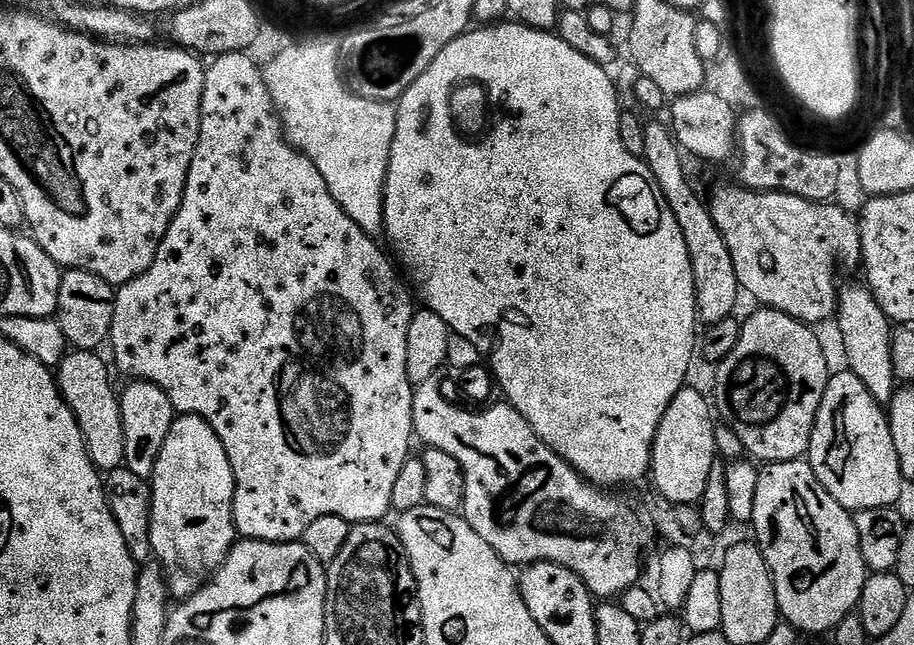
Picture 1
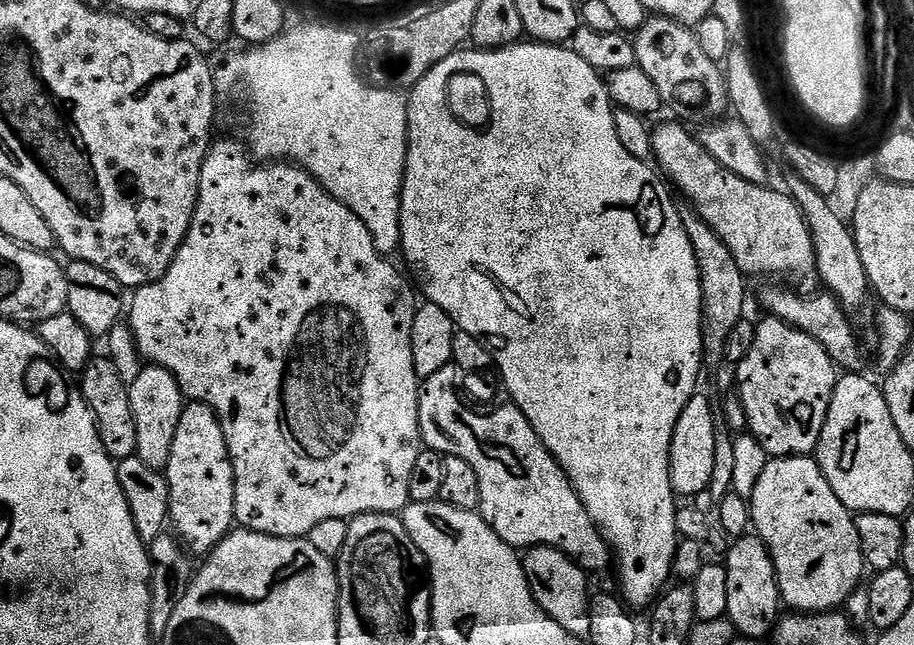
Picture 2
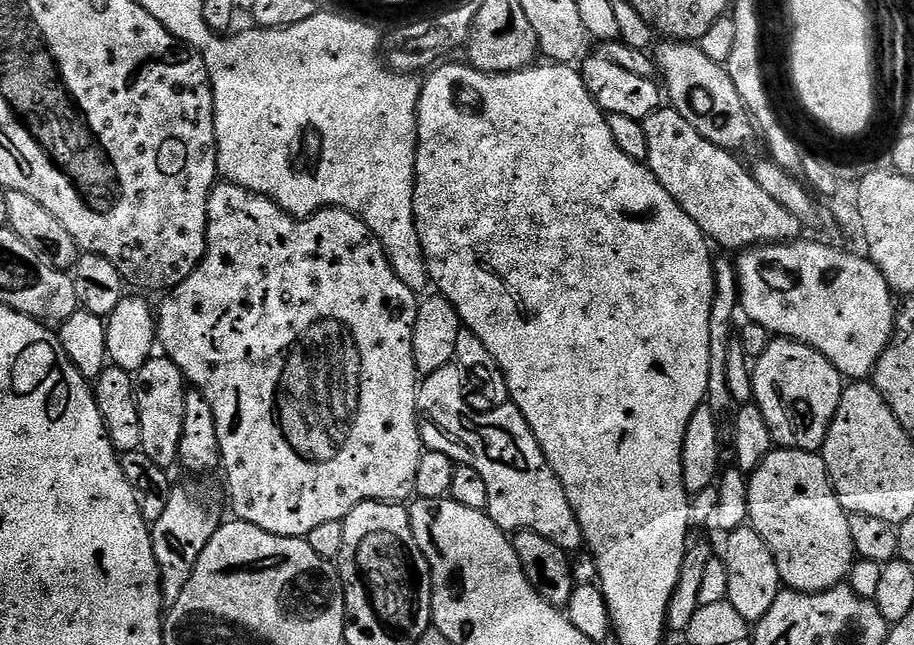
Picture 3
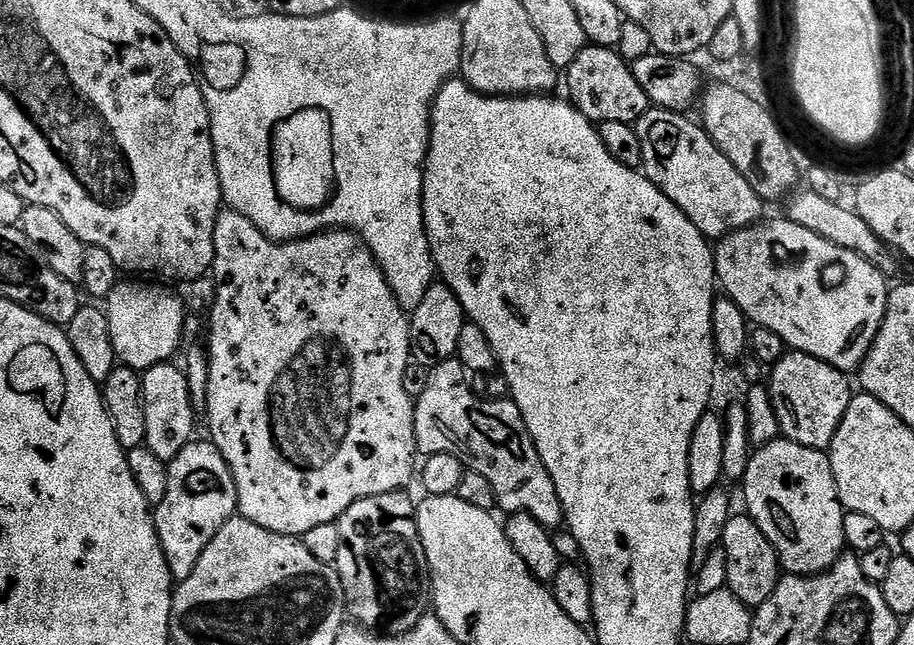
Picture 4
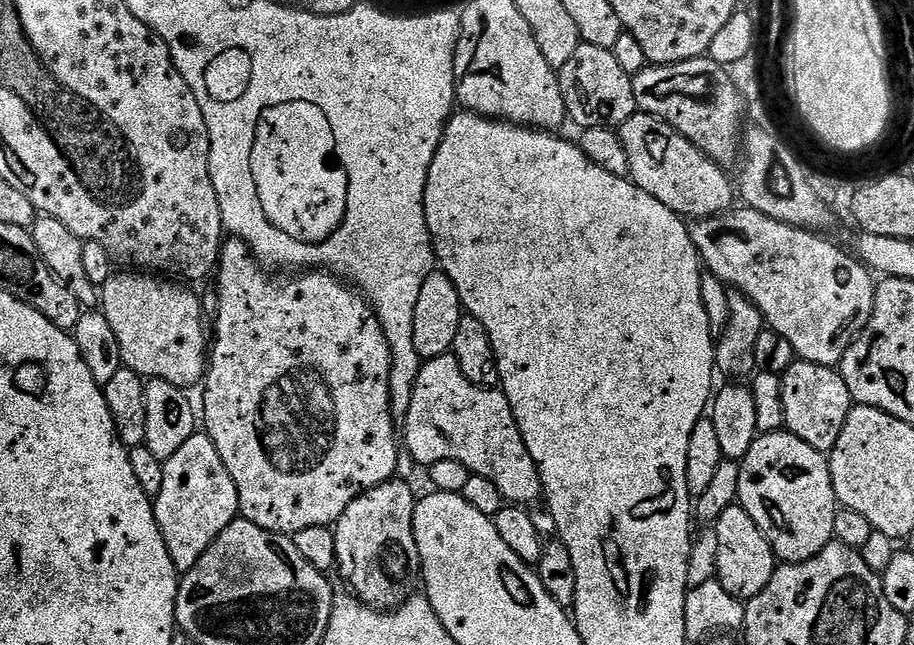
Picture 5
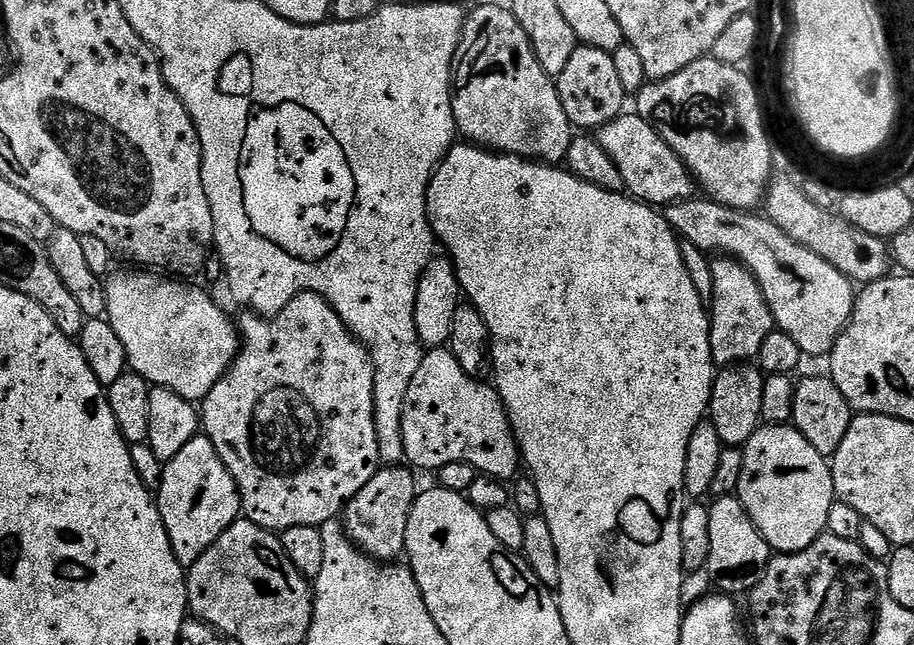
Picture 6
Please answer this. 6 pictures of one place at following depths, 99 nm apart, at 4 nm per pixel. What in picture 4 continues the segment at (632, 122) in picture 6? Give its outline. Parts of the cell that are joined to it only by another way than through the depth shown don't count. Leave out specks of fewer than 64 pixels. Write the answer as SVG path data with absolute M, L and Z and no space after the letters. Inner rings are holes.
M652 106L636 120L634 127L641 147L639 167L709 241L715 242L730 232L751 228L765 215L765 201L760 199L754 186L734 170L730 158L714 146L703 127L695 119L687 120L686 117L684 112Z

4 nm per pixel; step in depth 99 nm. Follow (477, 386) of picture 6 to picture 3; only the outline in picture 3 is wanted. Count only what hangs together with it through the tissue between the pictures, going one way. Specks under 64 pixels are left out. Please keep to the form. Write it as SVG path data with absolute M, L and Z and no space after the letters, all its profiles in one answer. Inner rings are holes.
M453 362L442 366L442 370L427 373L419 381L416 393L416 417L420 423L420 439L424 441L425 449L446 454L457 465L465 464L478 470L480 477L486 482L489 494L486 509L488 517L505 534L518 532L542 534L542 538L550 538L550 542L554 542L563 552L569 554L575 554L579 548L583 549L584 535L578 526L578 518L566 498L566 490L562 490L562 482L554 474L554 470L550 470L546 454L542 454L542 446L538 446L538 438L534 438L526 418L522 418L520 411L511 402L489 407L488 412L475 412L464 401L463 378L465 379L460 365Z

